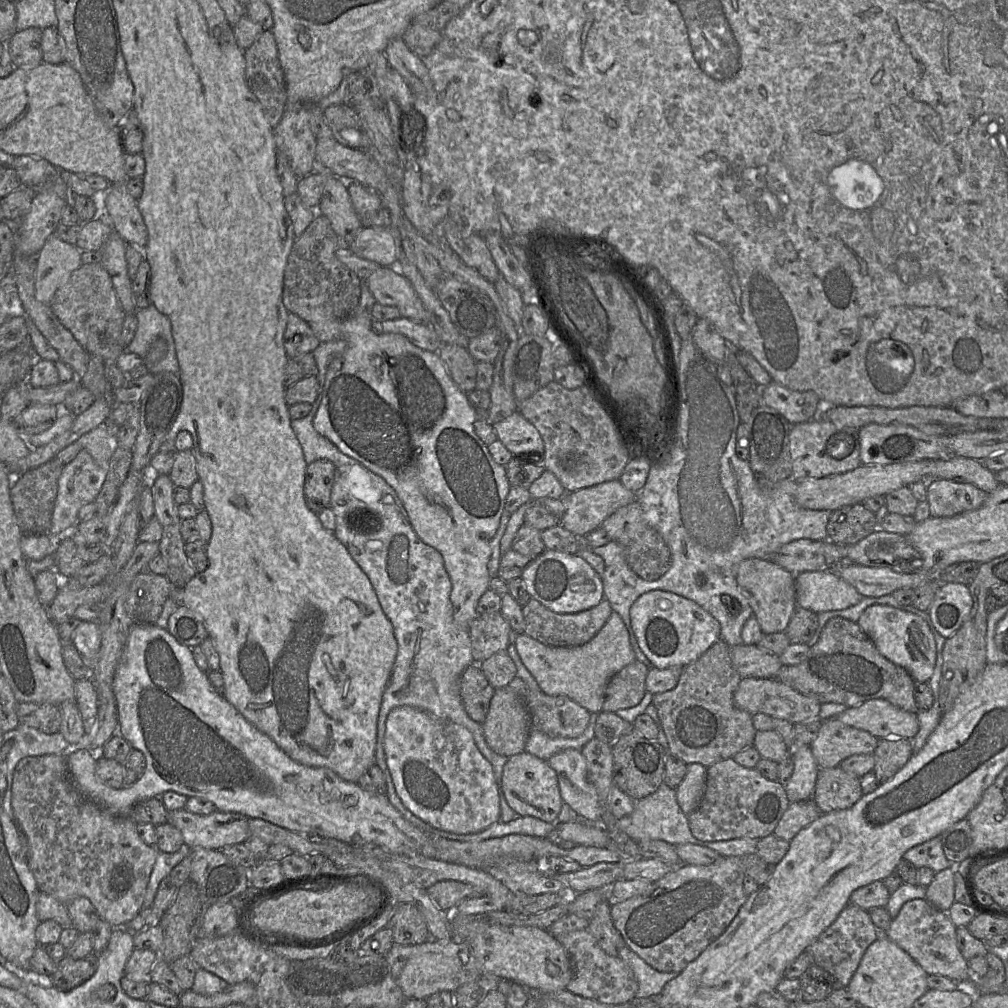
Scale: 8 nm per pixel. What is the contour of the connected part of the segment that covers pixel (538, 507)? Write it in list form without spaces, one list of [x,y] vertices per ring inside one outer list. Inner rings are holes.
[[[563,497],[531,498],[527,503],[530,503],[530,508],[525,512],[524,524],[540,531],[560,525],[565,512]]]

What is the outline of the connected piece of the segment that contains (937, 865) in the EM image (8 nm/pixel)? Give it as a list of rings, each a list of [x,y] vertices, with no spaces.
[[[936,836],[904,853],[903,859],[911,862],[917,869],[928,867],[935,873],[960,864],[949,861],[943,851],[941,836]]]

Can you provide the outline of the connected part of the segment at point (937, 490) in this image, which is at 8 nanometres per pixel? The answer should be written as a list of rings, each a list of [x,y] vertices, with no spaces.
[[[951,479],[927,481],[927,500],[932,517],[951,517],[980,508],[988,493],[971,483]]]

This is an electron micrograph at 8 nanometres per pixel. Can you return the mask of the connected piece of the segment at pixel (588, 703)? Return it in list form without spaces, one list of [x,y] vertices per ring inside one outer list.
[[[615,611],[602,629],[581,646],[549,646],[526,633],[518,635],[515,646],[522,663],[544,693],[567,696],[590,713],[602,711],[608,682],[624,666],[636,660],[625,623]]]

